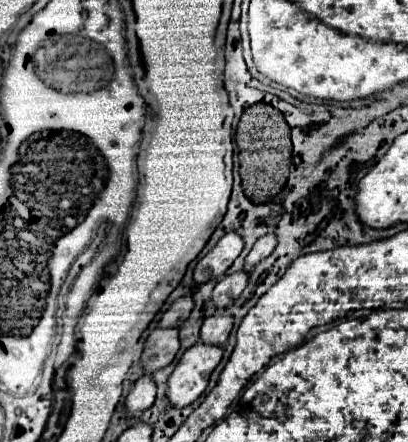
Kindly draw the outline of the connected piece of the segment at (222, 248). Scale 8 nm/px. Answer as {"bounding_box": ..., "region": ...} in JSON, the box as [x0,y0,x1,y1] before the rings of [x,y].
{"bounding_box":[193,233,243,283],"region":[[[225,233],[219,239],[219,243],[195,265],[193,271],[195,283],[207,283],[211,279],[223,277],[241,251],[243,251],[243,237],[239,237],[237,233]]]}

